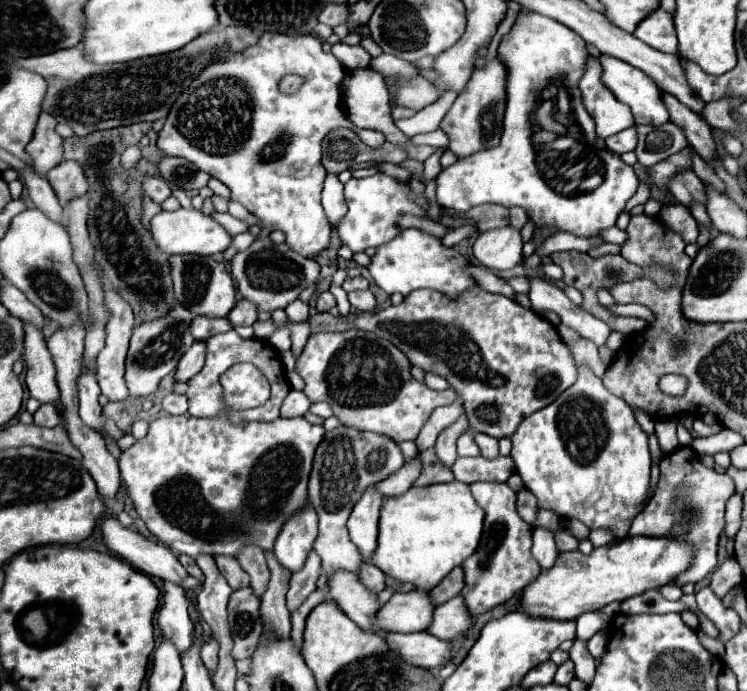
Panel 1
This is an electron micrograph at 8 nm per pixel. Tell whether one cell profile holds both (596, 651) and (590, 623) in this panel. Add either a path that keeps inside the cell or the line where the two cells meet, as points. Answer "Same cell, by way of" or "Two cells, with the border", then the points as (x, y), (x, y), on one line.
Two cells, with the border (587, 644), (588, 641), (596, 633), (601, 632), (602, 630), (605, 631)

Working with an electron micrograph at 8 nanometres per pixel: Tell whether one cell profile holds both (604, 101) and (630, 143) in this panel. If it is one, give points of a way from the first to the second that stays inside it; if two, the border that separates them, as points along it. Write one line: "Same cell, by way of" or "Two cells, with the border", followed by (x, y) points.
Two cells, with the border (604, 140), (629, 127), (635, 126)

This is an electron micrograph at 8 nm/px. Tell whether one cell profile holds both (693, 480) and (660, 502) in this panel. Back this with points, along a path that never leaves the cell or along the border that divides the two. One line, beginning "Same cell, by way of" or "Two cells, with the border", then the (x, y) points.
Same cell, by way of (679, 501)

